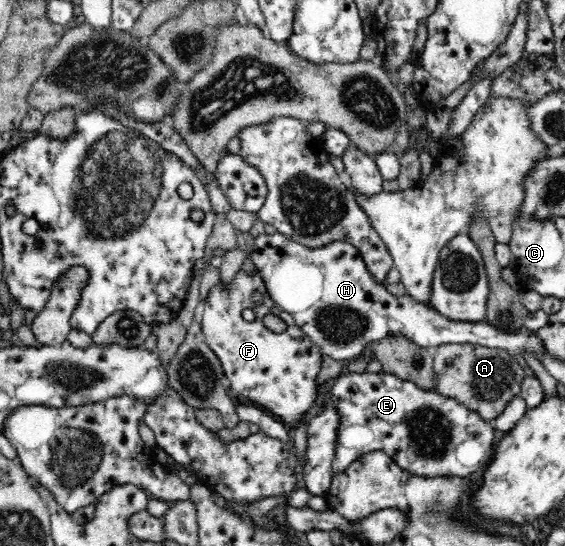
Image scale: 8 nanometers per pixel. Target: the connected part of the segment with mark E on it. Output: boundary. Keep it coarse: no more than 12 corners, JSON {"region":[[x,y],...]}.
{"region":[[342,373],[334,472],[382,450],[470,476],[495,455],[478,412],[396,375]]}

